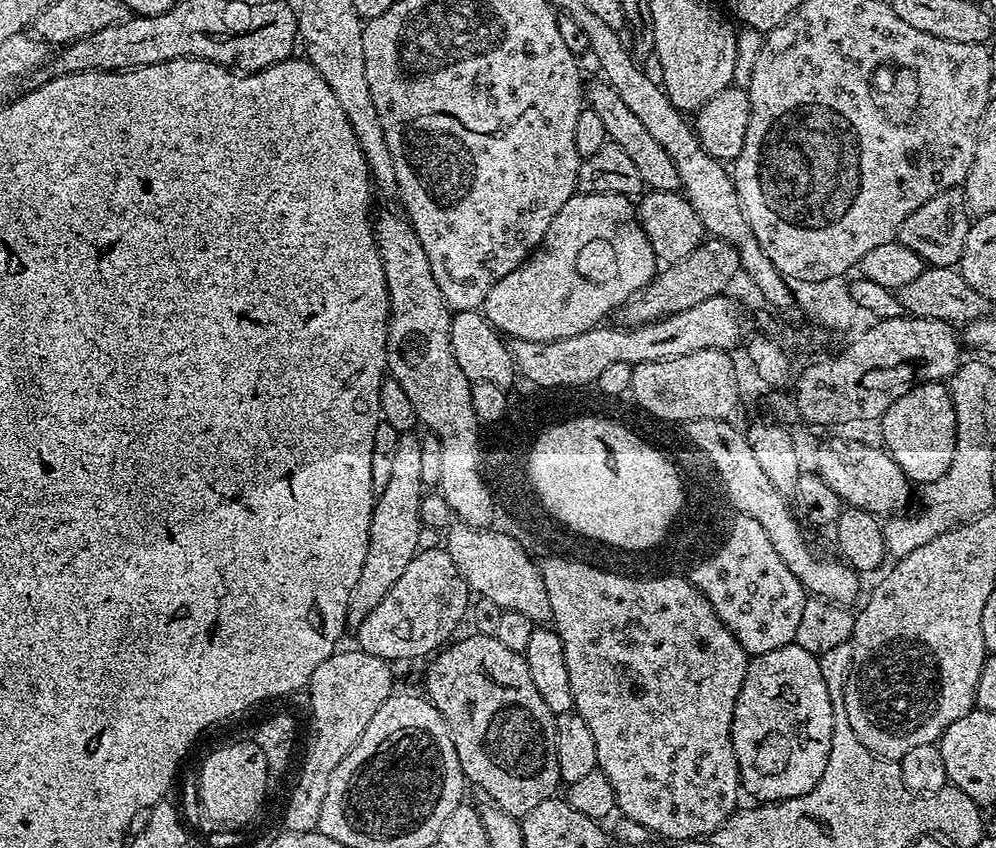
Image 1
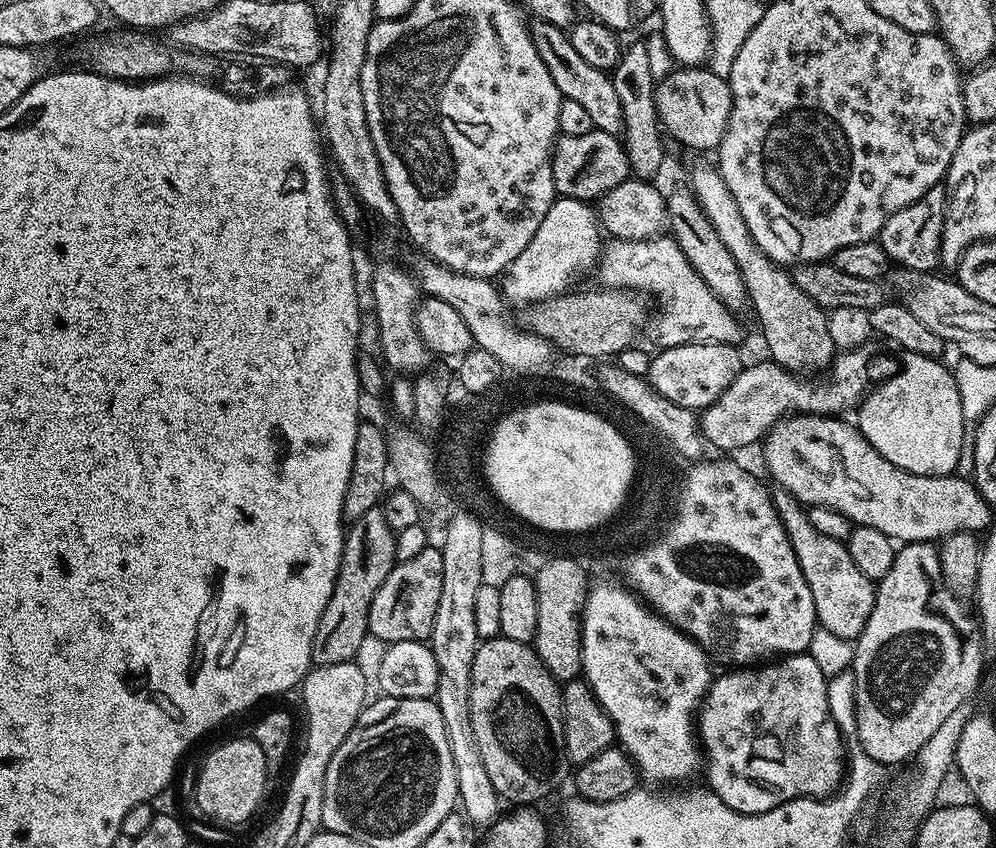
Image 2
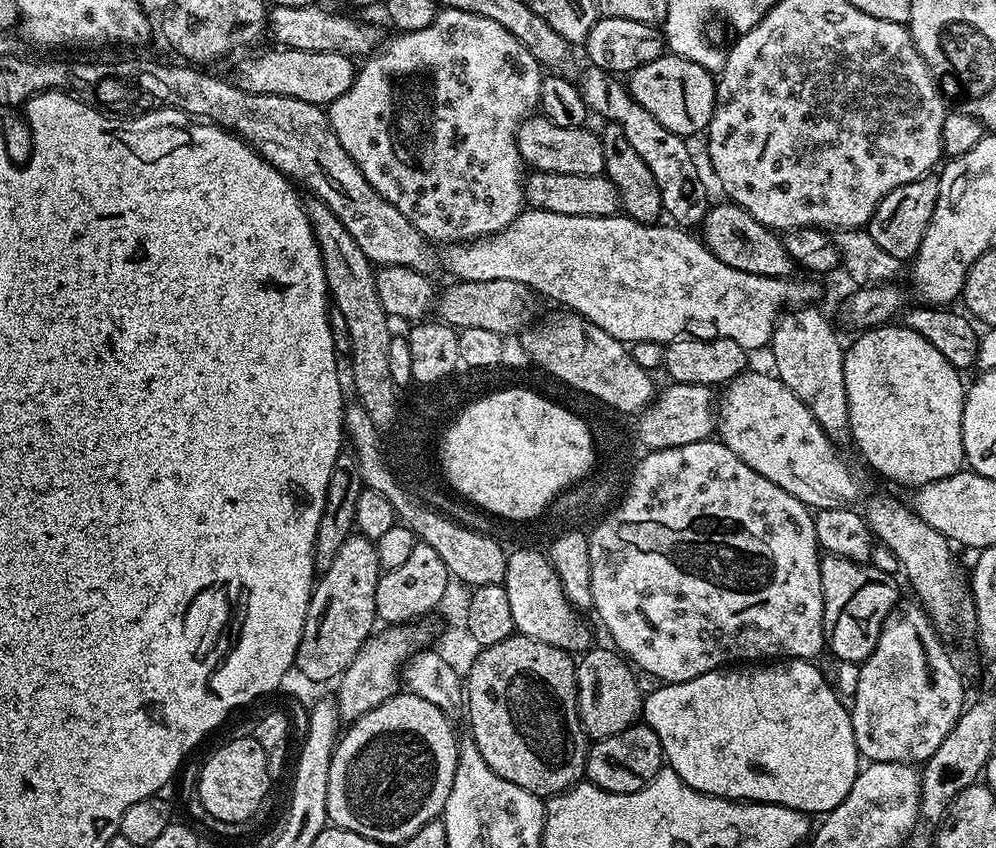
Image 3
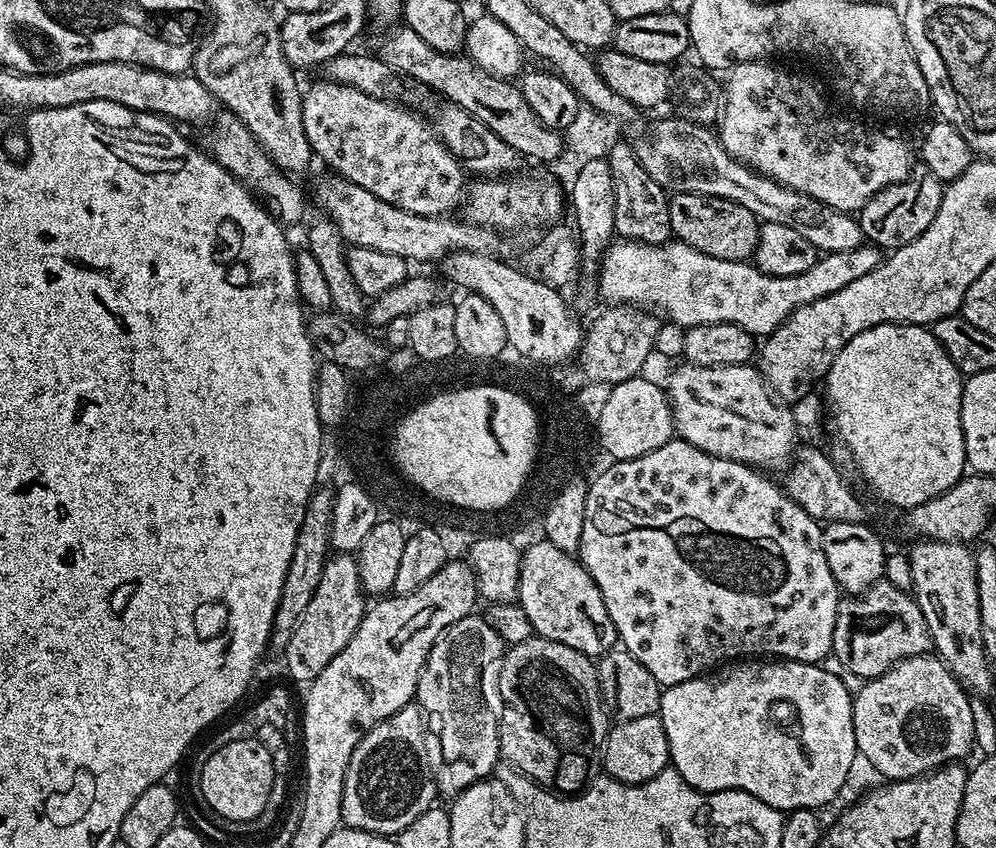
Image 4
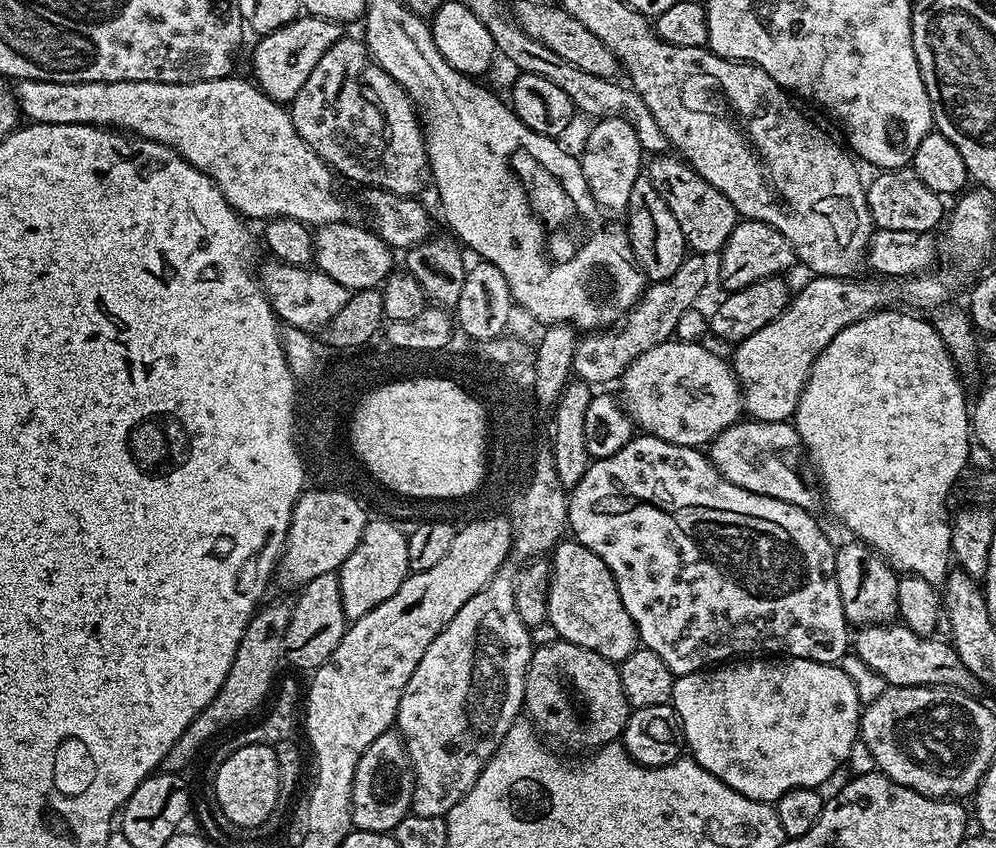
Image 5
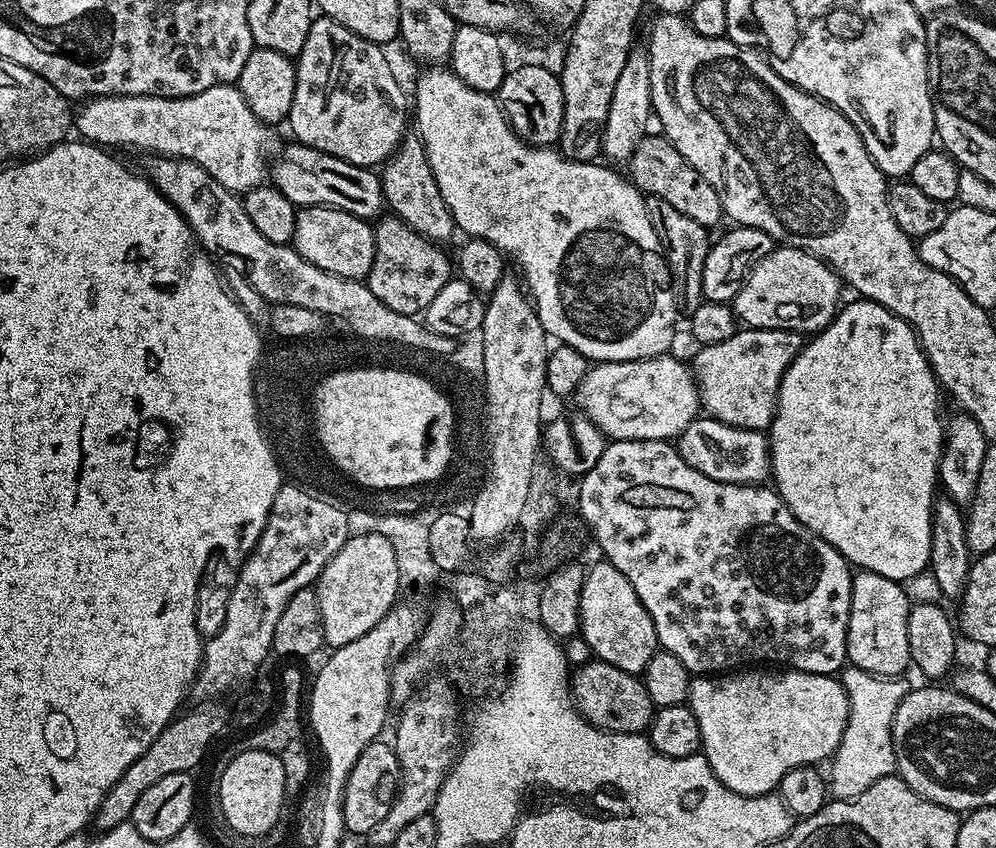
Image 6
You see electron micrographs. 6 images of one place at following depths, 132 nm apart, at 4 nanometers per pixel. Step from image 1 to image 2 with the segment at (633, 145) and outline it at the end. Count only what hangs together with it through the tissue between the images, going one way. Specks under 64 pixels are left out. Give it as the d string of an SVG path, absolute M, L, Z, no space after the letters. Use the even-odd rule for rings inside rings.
M533 19L530 31L534 50L538 50L538 58L542 58L542 62L546 62L546 70L550 70L550 78L554 78L554 86L558 86L561 97L570 102L580 103L589 112L593 128L619 137L624 130L622 104L618 102L618 94L614 91L611 75L607 71L590 66L574 50L569 33L565 29L554 26L545 20Z

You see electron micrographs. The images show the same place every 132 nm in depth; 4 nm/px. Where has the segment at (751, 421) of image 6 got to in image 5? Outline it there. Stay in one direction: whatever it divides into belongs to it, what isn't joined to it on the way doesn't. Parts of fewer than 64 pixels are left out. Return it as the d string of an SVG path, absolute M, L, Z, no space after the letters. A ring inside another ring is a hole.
M929 270L907 278L890 278L885 282L842 276L812 278L797 296L795 293L789 299L788 307L778 314L778 318L762 326L762 330L754 330L750 338L735 345L733 352L736 353L730 356L730 363L740 382L744 412L753 420L791 421L795 417L810 370L818 354L822 354L822 350L834 342L834 334L842 334L846 326L866 318L871 312L899 305L896 304L899 300L908 300L907 307L912 310L939 309L949 303L948 284L934 273Z

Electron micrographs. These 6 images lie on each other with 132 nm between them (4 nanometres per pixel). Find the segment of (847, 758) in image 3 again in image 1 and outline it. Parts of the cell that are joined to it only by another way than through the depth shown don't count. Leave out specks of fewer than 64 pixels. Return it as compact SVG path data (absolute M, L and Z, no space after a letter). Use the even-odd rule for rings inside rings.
M794 642L751 657L732 710L732 750L736 755L741 789L749 792L756 802L789 800L814 790L822 778L822 770L826 770L831 729L830 694L826 694L826 682L817 657Z

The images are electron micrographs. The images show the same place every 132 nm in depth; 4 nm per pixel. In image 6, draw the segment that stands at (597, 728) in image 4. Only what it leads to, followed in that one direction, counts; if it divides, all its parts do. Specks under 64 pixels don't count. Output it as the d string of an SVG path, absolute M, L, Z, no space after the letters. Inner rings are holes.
M592 658L571 673L570 695L581 716L604 732L640 734L652 723L654 706L650 702L650 694L646 694L643 679L601 660Z

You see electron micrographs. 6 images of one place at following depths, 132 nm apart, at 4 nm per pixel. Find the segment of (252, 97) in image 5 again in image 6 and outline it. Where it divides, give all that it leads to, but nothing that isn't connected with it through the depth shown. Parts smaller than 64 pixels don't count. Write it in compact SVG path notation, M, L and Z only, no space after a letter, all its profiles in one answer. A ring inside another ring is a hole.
M219 84L193 96L93 96L83 101L79 108L80 113L77 111L74 116L74 128L81 132L77 133L85 141L100 146L117 144L120 148L133 144L136 148L145 148L148 154L193 160L210 174L210 178L222 182L226 190L237 194L246 193L269 179L270 165L274 160L272 151L281 147L276 137L277 129L271 124L263 124L254 110L246 106L246 98L242 98L239 87L232 84Z

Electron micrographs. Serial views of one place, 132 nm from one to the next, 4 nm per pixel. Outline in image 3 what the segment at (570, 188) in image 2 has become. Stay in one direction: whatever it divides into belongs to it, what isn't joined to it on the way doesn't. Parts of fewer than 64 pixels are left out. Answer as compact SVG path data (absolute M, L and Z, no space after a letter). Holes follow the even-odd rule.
M533 114L527 120L521 122L518 126L518 134L516 135L516 145L521 158L529 169L537 172L549 172L550 174L578 174L579 176L599 176L604 171L604 159L602 158L602 142L599 135L594 131L591 132L591 127L585 126L582 128L563 128L562 126L554 126L554 122L550 122L542 114Z

